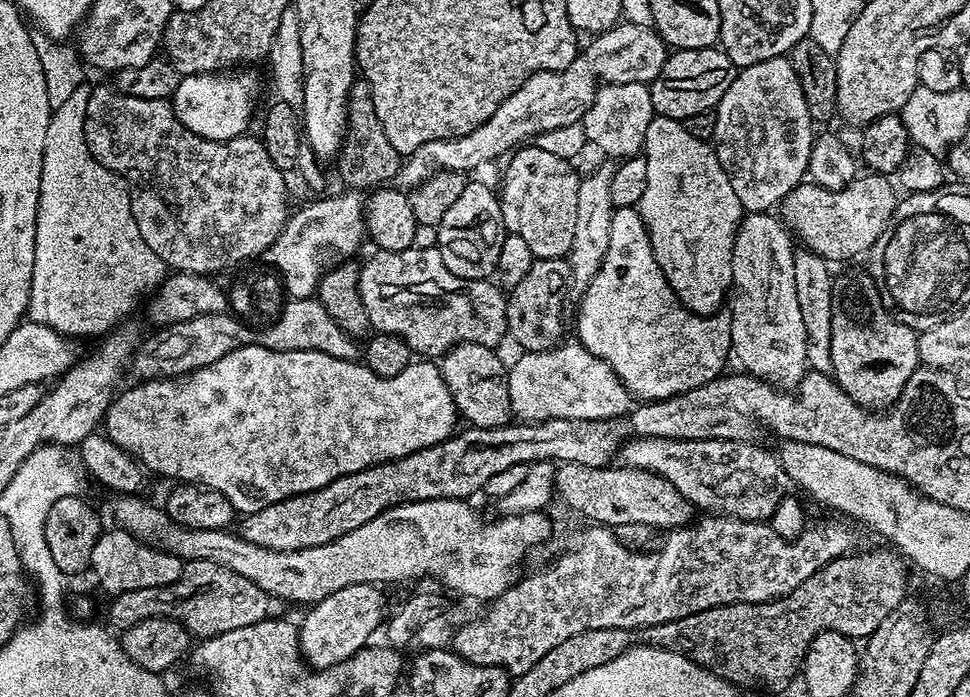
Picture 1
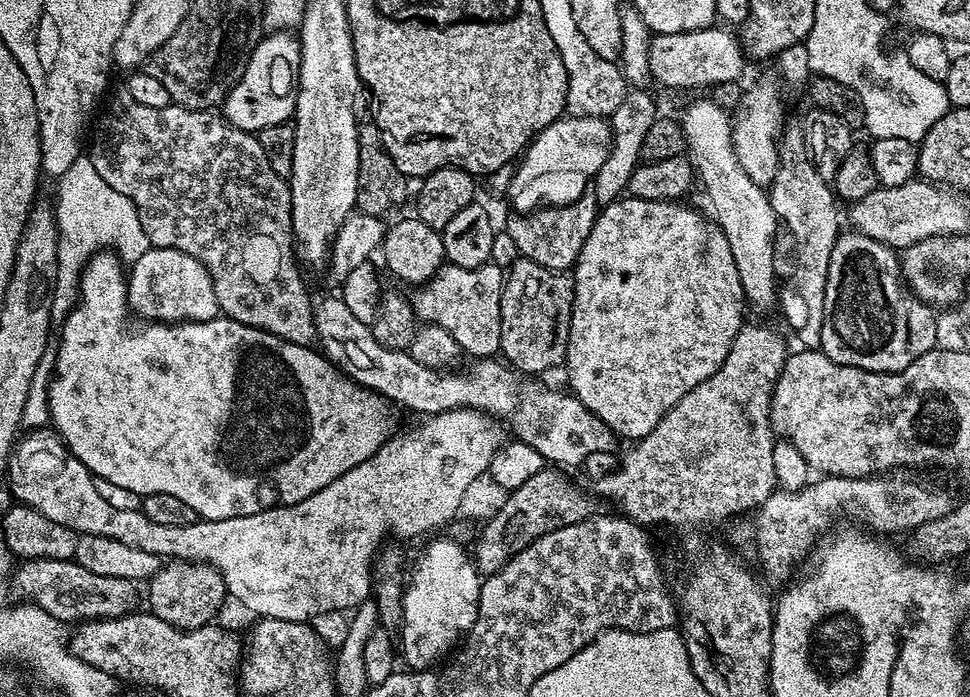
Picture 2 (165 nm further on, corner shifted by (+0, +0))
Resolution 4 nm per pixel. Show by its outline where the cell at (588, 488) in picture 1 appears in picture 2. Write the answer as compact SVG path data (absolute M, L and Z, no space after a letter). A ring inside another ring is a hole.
M545 466L522 486L511 491L502 508L483 521L484 529L476 540L474 551L477 572L485 577L493 576L511 556L521 552L530 542L542 538L542 534L550 534L562 526L570 526L597 515L597 499L593 495L588 496L562 473L557 467Z

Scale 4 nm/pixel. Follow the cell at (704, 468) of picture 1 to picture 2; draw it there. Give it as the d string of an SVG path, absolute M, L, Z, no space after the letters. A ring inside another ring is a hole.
M339 295L328 296L321 304L317 303L314 315L316 338L323 355L343 369L357 385L371 388L394 404L405 404L412 412L435 414L455 408L472 408L493 418L510 418L519 441L542 454L546 462L564 468L576 466L594 454L608 454L618 443L612 428L572 393L564 394L538 382L519 383L517 373L499 359L477 359L469 366L468 376L457 370L422 366L422 362L409 356L407 351L382 346L378 338L374 338L369 321L354 318L350 306L346 306ZM520 407L528 410L528 415L520 413Z

